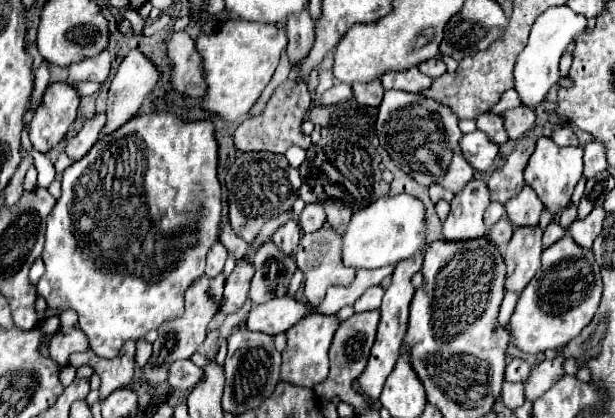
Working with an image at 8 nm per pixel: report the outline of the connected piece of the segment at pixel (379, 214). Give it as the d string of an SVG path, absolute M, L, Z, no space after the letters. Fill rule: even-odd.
M408 194L386 196L364 210L352 214L346 232L342 234L342 264L352 268L382 268L388 264L396 264L400 260L410 258L420 252L426 238L426 222L424 222L424 206Z

